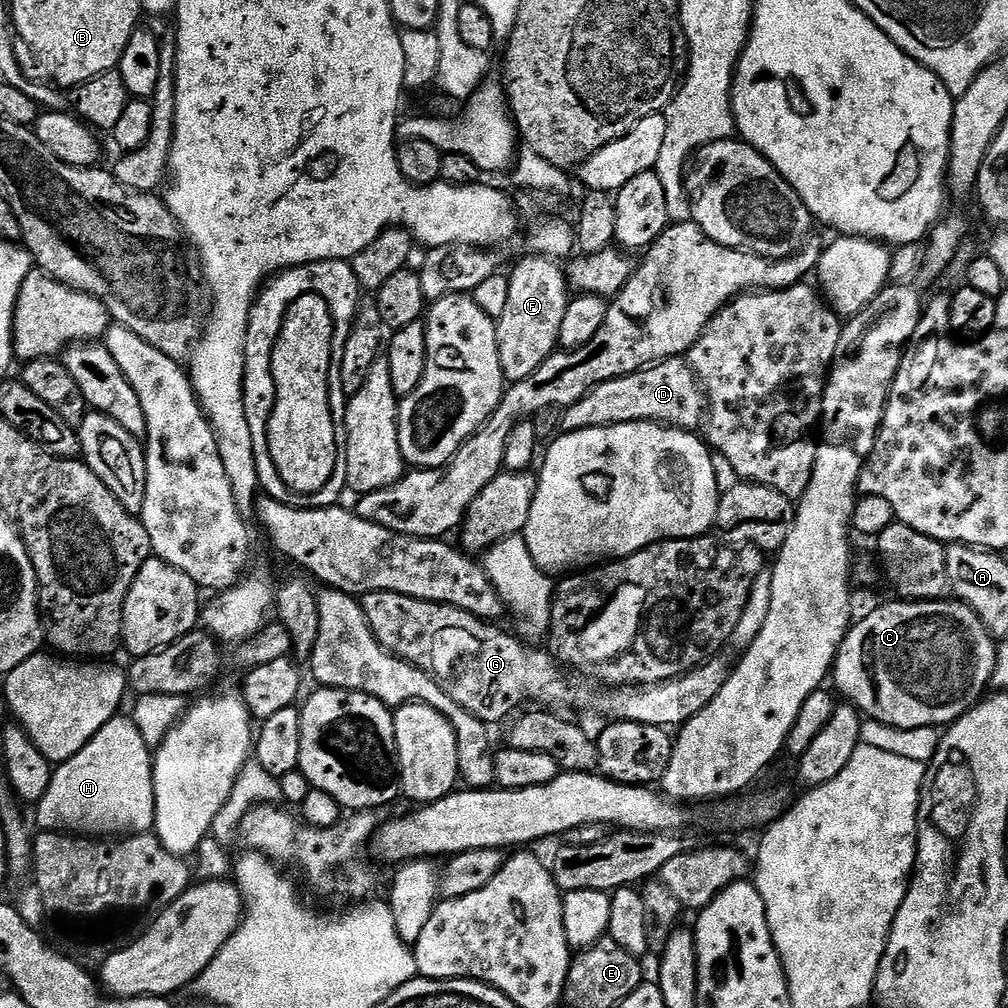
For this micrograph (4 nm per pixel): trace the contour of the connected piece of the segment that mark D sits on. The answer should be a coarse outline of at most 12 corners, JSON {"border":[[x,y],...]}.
{"border":[[683,359],[594,386],[560,432],[651,420],[696,430],[701,381]]}

